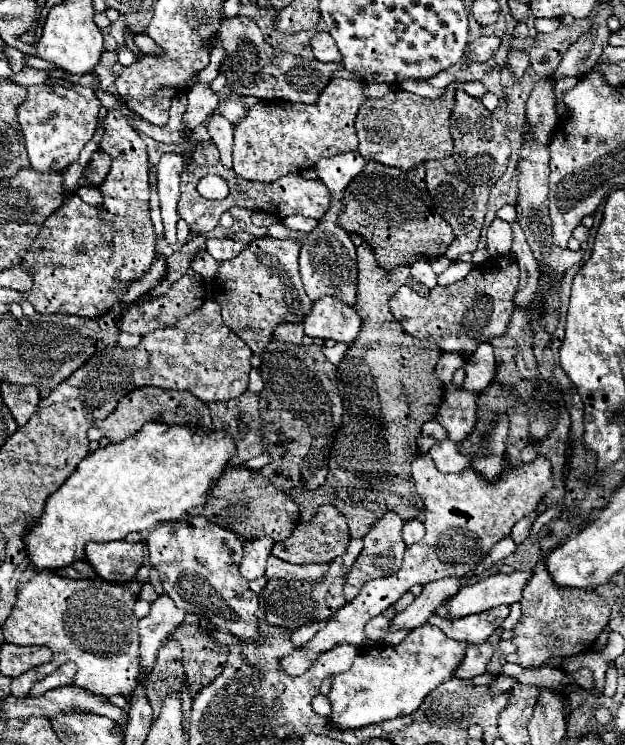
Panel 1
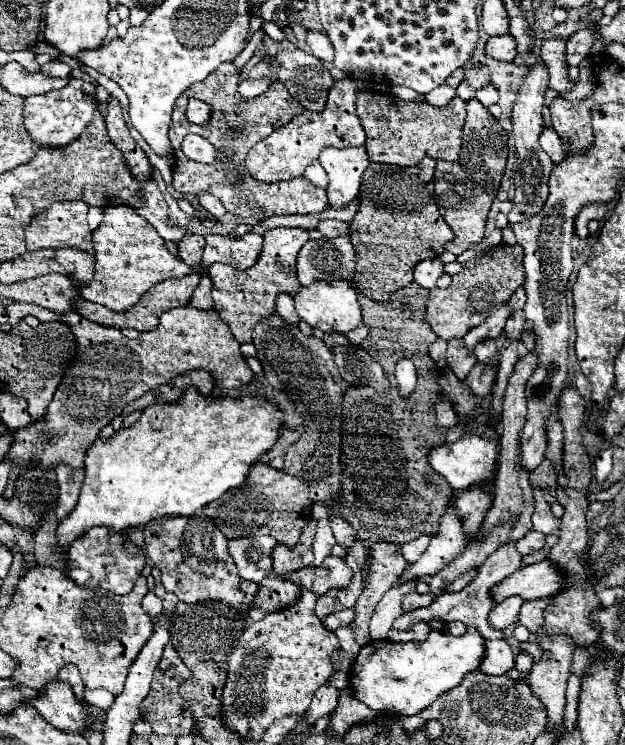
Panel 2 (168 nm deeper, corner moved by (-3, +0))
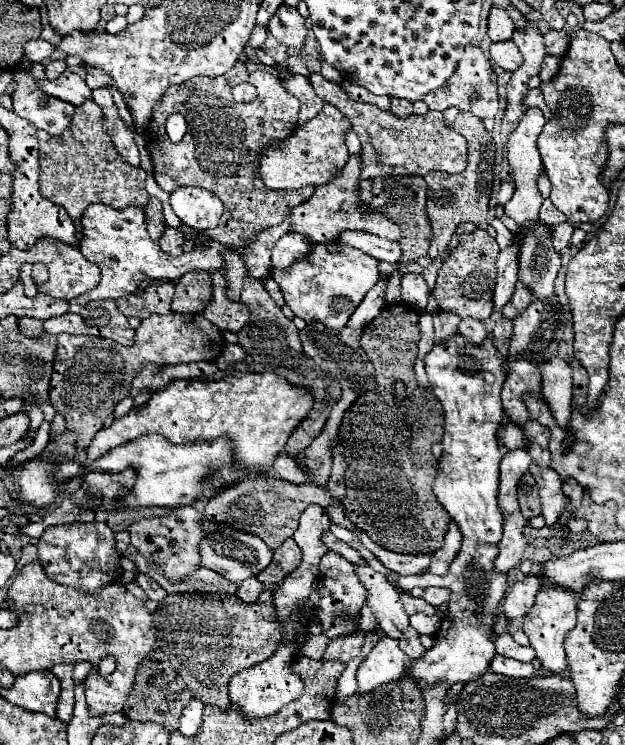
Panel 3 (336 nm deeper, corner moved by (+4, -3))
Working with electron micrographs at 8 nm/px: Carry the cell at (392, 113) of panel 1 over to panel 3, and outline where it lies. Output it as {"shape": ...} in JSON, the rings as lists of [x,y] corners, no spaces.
{"shape":[[[310,74],[314,92],[328,104],[334,104],[352,124],[352,130],[362,142],[362,172],[360,178],[374,176],[408,176],[440,170],[448,174],[462,172],[466,166],[466,140],[456,130],[444,124],[442,112],[428,112],[426,116],[406,116],[398,118],[390,110],[382,110],[374,104],[364,104],[352,100],[340,84],[328,82],[322,74]]]}

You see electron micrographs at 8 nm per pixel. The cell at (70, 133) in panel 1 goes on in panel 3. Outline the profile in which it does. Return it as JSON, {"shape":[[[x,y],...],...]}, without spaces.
{"shape":[[[24,70],[16,72],[14,78],[16,84],[20,84],[20,88],[16,88],[16,96],[12,96],[18,116],[30,120],[36,128],[42,128],[52,136],[60,136],[72,122],[74,106],[36,90],[34,78]]]}

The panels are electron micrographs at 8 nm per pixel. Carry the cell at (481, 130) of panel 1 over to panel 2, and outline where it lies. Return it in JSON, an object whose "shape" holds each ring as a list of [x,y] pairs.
{"shape":[[[471,99],[467,103],[467,119],[463,133],[469,133],[469,137],[465,137],[465,149],[459,163],[437,161],[435,167],[437,207],[445,223],[455,233],[453,241],[449,241],[445,249],[453,255],[461,255],[483,239],[487,213],[495,199],[495,191],[501,185],[507,161],[507,133],[499,125],[499,121],[487,111],[487,107],[483,107],[477,99]]]}

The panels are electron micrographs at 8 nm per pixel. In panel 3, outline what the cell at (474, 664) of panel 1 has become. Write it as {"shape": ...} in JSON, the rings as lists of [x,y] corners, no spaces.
{"shape":[[[496,654],[492,658],[490,672],[504,674],[504,676],[510,676],[510,678],[530,678],[530,676],[538,676],[540,674],[540,672],[534,670],[532,664],[524,664],[524,662],[518,662],[518,660],[500,656],[500,654]]]}

